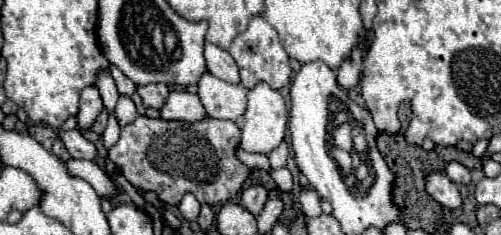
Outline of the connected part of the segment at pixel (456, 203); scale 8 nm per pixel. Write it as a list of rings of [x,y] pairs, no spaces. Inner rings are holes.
[[[431,174],[427,178],[427,190],[445,208],[461,208],[463,204],[463,198],[457,186],[443,174]]]

